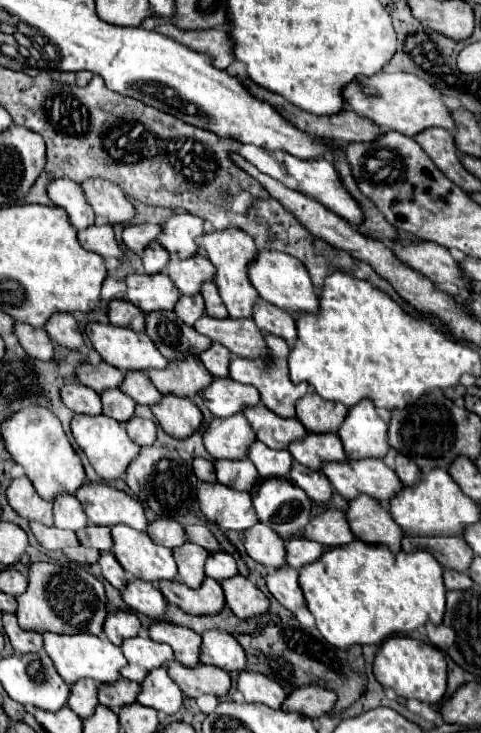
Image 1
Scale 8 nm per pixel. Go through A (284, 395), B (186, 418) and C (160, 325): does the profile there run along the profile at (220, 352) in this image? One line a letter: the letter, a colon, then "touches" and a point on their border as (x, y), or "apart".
A: touches (228, 366)
B: apart
C: touches (205, 349)

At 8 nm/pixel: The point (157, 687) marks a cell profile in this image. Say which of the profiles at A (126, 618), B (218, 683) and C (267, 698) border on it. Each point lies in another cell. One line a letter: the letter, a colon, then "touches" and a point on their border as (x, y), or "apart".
A: apart
B: touches (174, 681)
C: apart

